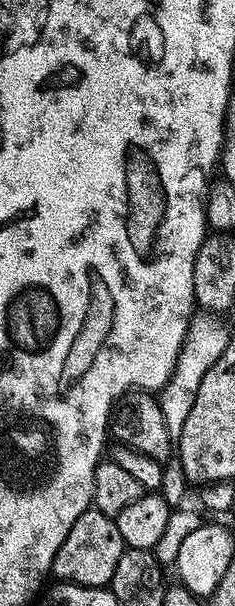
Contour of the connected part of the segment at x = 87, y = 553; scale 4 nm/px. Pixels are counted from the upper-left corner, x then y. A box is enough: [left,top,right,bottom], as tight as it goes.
[51,509,125,588]

